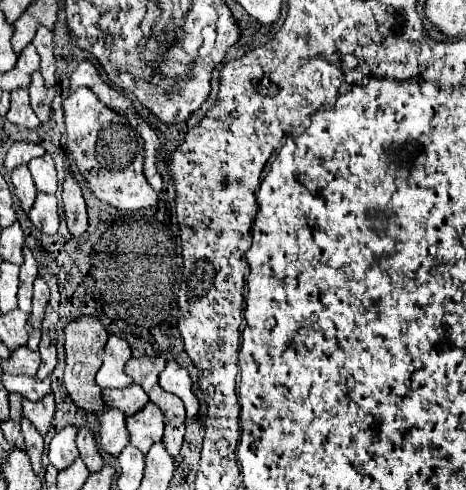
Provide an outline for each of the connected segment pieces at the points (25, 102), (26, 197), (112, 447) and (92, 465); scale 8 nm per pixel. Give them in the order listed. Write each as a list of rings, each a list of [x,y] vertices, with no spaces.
[[[24,88],[12,90],[12,104],[10,104],[6,118],[10,122],[14,122],[16,126],[22,126],[22,128],[36,128],[40,124],[40,120],[36,118],[36,114],[30,106],[28,90],[24,90]]]
[[[26,164],[16,166],[12,170],[12,184],[14,184],[14,192],[22,204],[22,208],[28,212],[34,204],[36,198],[36,190],[34,190],[34,180],[30,178],[30,170]]]
[[[108,408],[100,416],[100,446],[112,456],[118,456],[126,444],[130,442],[130,436],[126,434],[126,414],[120,410]]]
[[[80,428],[76,444],[78,444],[78,450],[80,450],[80,458],[84,460],[88,470],[98,472],[104,466],[104,460],[100,456],[100,448],[98,448],[94,432],[90,428]]]

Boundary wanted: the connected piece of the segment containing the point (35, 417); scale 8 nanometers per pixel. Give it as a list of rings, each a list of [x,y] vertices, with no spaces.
[[[46,394],[46,398],[40,398],[38,402],[30,402],[30,400],[22,400],[24,404],[24,416],[30,418],[30,422],[36,426],[36,430],[40,434],[46,434],[54,416],[54,394]]]

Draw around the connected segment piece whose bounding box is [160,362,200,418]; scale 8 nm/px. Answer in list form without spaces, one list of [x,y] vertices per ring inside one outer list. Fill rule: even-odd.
[[[168,362],[164,372],[160,374],[160,386],[172,394],[176,394],[186,406],[186,418],[194,418],[200,408],[200,400],[192,390],[192,378],[186,368],[178,366],[176,362]]]

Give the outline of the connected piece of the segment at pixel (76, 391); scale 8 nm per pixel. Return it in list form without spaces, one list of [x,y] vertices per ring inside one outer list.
[[[80,316],[66,324],[64,328],[64,350],[66,350],[66,370],[64,370],[64,386],[70,398],[88,412],[100,412],[104,408],[102,388],[96,384],[96,372],[100,368],[100,360],[96,356],[98,348],[102,348],[108,340],[106,328],[94,316]]]

